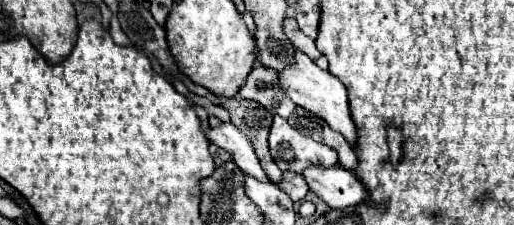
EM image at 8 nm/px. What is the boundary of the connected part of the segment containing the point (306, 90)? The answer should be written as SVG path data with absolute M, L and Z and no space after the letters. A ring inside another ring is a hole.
M295 51L295 65L291 65L291 67L285 69L285 71L281 71L279 81L281 81L281 87L287 91L287 97L289 97L295 105L299 105L299 107L303 107L305 111L309 111L309 113L321 117L323 121L327 121L327 125L329 125L333 131L341 133L353 149L357 147L357 125L355 125L355 121L353 121L353 117L351 117L351 113L349 113L347 91L345 91L343 83L341 83L337 77L333 77L329 71L319 69L305 53Z

